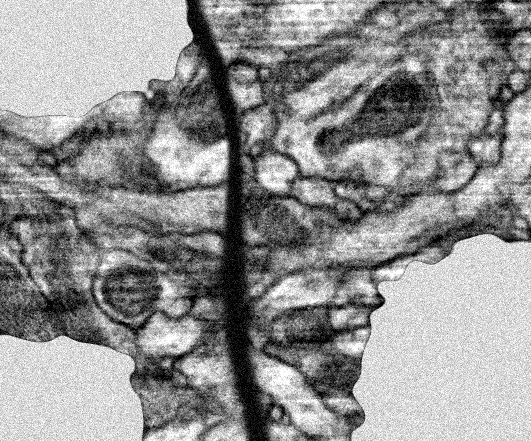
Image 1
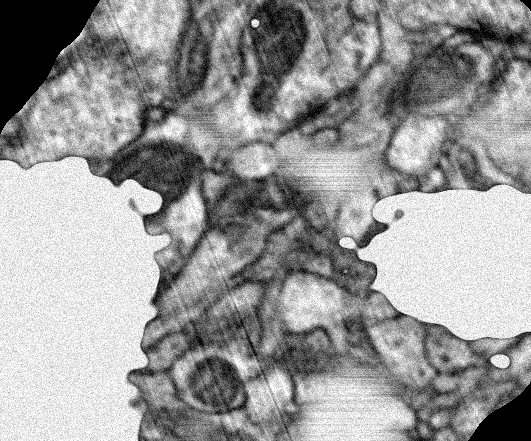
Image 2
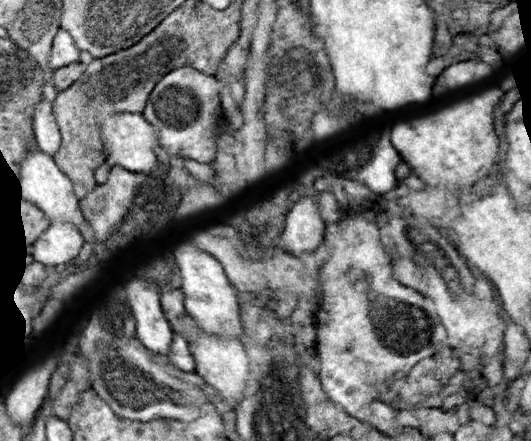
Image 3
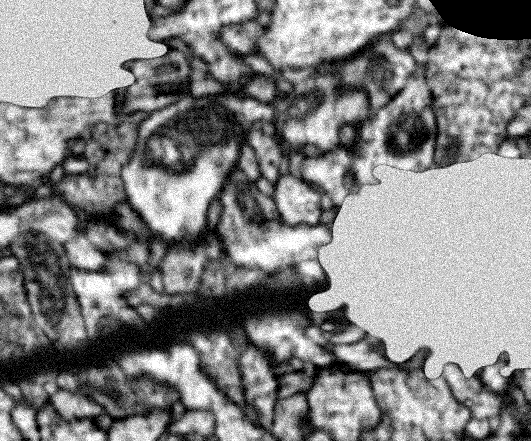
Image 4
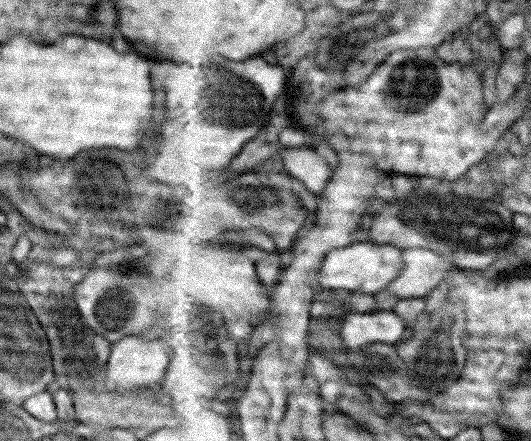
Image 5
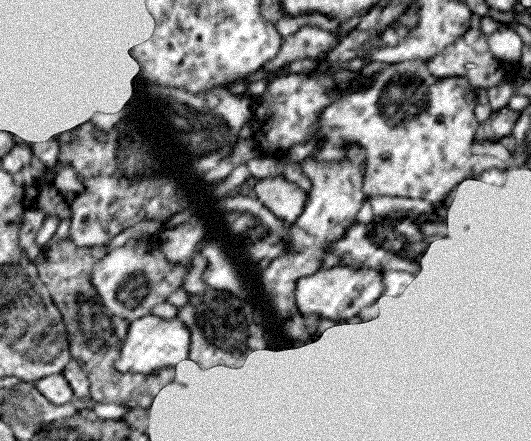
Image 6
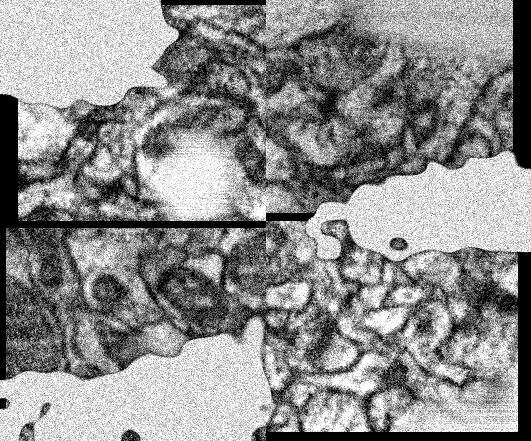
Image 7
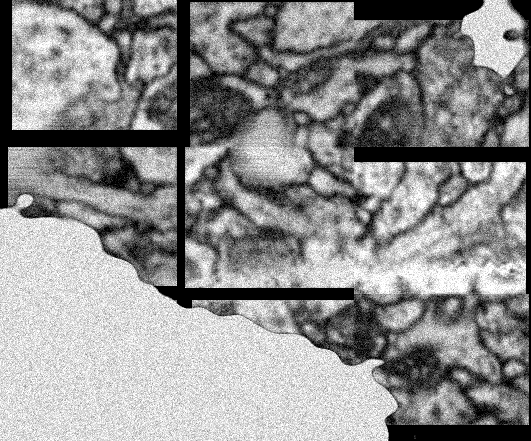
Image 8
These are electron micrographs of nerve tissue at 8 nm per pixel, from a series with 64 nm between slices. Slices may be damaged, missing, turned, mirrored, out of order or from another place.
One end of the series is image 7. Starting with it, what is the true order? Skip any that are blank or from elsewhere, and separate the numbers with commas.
7, 4, 8, 1, 2, 3, 5, 6

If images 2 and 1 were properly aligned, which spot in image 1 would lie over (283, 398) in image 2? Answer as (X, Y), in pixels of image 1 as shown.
(170, 352)

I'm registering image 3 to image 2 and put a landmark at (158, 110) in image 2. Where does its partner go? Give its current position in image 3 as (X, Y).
(403, 175)

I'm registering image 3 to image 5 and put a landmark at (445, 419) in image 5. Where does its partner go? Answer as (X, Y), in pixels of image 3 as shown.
(73, 404)

